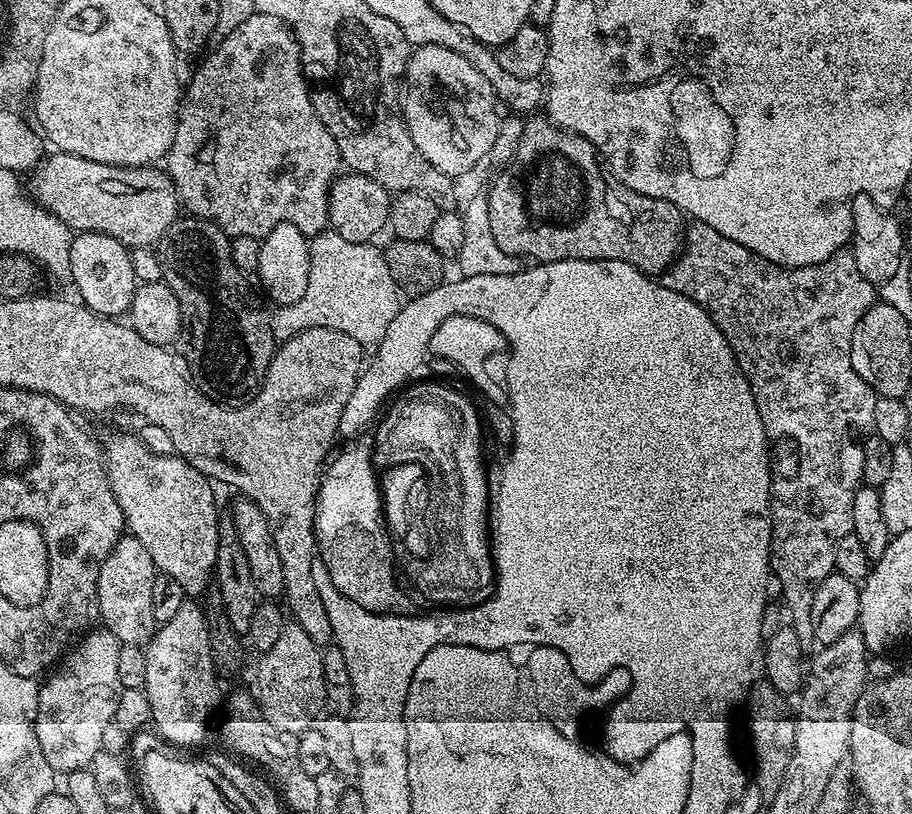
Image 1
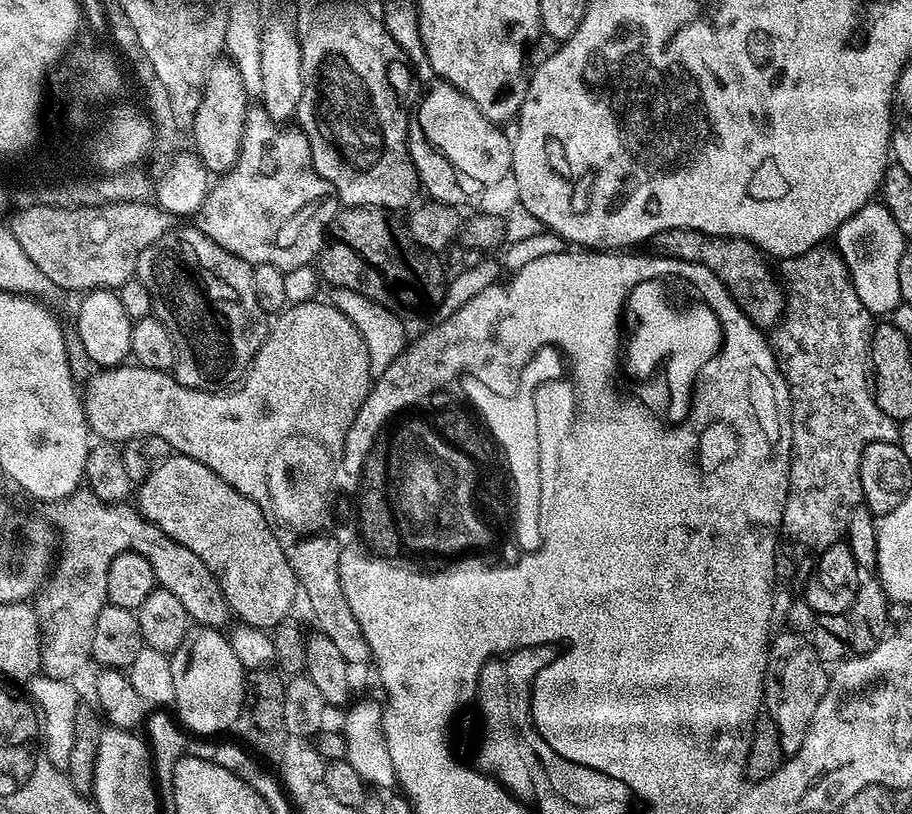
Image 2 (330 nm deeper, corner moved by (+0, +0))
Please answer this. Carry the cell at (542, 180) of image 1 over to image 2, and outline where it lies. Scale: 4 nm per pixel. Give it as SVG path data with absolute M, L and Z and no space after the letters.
M693 228L662 230L650 241L651 251L658 256L682 262L694 262L706 272L712 272L732 295L732 300L744 312L744 317L761 330L771 330L784 319L784 289L781 281L768 269L765 253L748 240L737 236L707 236Z

